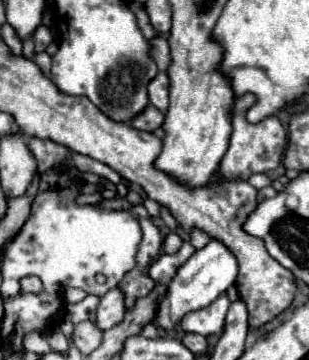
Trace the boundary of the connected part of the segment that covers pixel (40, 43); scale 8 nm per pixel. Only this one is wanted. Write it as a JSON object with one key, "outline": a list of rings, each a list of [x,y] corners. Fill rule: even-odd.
{"outline":[[[41,25],[41,27],[37,27],[37,31],[33,35],[33,41],[35,41],[35,53],[41,53],[53,41],[53,33],[45,25]]]}

